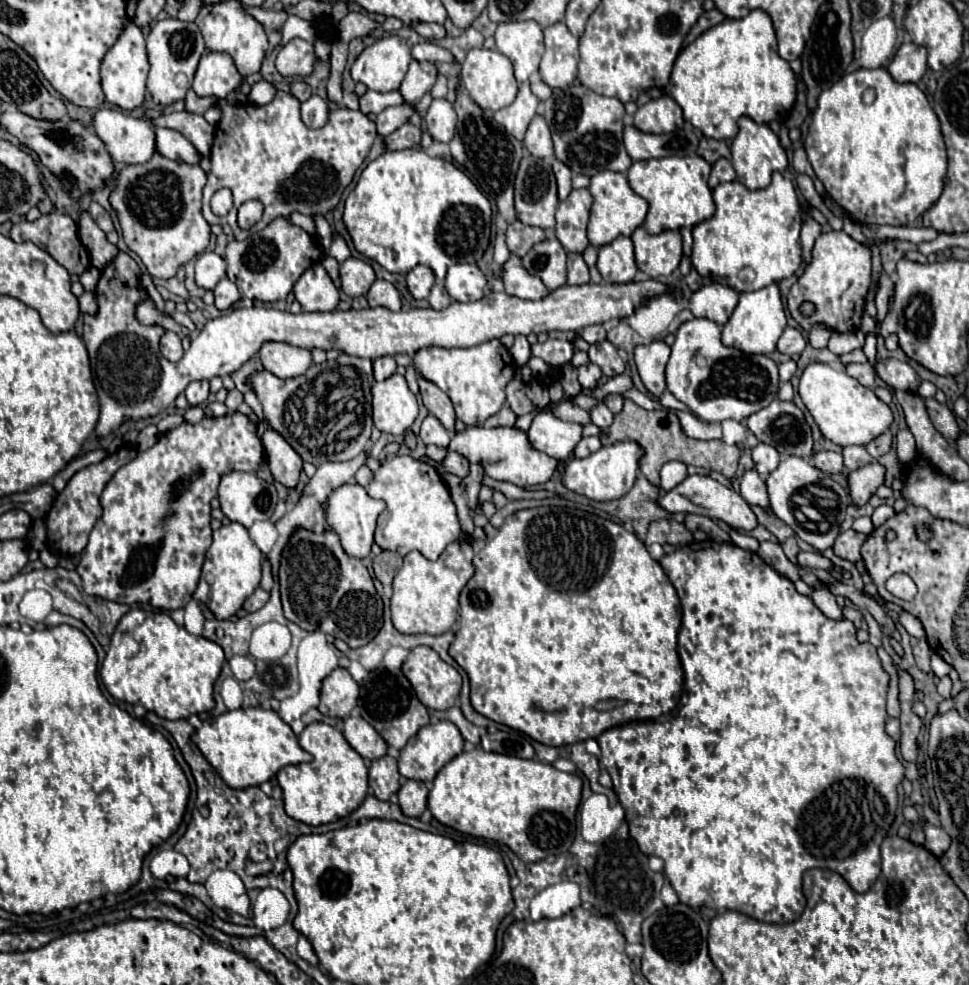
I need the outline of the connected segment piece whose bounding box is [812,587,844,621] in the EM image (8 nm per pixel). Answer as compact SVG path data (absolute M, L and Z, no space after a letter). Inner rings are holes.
M826 587L814 589L814 591L812 591L812 601L816 603L816 607L818 607L826 617L830 617L830 619L834 619L834 621L842 621L842 619L844 619L842 609L838 607L834 595L832 595Z

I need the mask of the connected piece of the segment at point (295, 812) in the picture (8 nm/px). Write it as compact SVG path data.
M310 723L300 733L298 741L300 747L312 755L312 761L278 771L276 777L282 787L286 813L296 821L314 827L340 821L358 809L368 793L368 767L364 759L346 743L344 735L326 723Z

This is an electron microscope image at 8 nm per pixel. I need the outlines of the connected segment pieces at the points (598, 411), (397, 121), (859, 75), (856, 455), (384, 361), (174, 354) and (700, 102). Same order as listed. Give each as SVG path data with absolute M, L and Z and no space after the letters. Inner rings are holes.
M604 403L596 405L596 407L590 411L590 415L592 415L592 423L594 423L596 427L600 427L600 429L610 427L612 421L614 421L614 413L612 413Z
M404 103L404 105L398 105L398 107L386 107L382 113L378 113L376 117L376 127L378 127L378 135L386 137L390 135L392 131L396 131L398 127L402 127L408 117L414 113L412 105Z
M856 69L842 77L836 85L822 91L816 111L804 137L804 149L816 177L828 195L860 225L908 225L914 223L944 189L946 147L942 141L938 117L926 95L916 85L898 85L886 69ZM866 89L876 91L874 103L866 105L862 95Z
M844 447L844 453L842 455L844 455L846 471L860 469L860 467L864 467L864 465L868 465L868 463L874 461L864 447Z
M380 357L374 359L374 377L376 381L384 381L396 373L396 361L394 357Z
M166 331L166 333L162 335L162 339L160 339L160 353L162 353L168 361L178 361L178 359L184 355L180 337L178 337L176 333L172 333L172 331Z
M754 9L744 19L726 19L710 27L706 33L682 49L670 75L670 95L682 107L684 119L700 129L706 137L732 139L738 133L736 123L744 115L756 123L784 119L796 101L796 77L788 61L778 55L776 33L770 17L764 11Z

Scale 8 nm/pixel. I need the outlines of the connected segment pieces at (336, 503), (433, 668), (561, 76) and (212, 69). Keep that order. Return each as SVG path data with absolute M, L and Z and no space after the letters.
M354 483L354 485L340 485L328 497L328 503L326 503L326 523L340 537L340 543L342 543L342 547L344 547L344 551L348 555L364 559L364 557L370 555L370 547L374 543L376 519L384 511L384 507L386 507L384 501L372 499L364 491L364 487L360 487L358 483Z
M410 649L402 671L412 683L422 705L428 709L444 711L456 703L462 687L462 677L452 665L444 663L438 653L434 653L434 649Z
M560 21L544 29L544 57L540 63L540 77L552 89L564 89L578 75L578 39Z
M206 53L198 63L192 89L198 97L214 95L224 99L240 81L242 77L228 53Z

